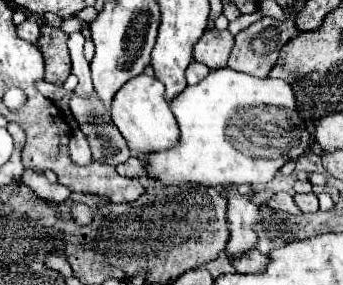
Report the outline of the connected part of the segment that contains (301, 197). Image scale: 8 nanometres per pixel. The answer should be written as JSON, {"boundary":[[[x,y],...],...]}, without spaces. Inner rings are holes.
{"boundary":[[[294,194],[294,202],[302,212],[316,212],[318,210],[316,194]]]}

